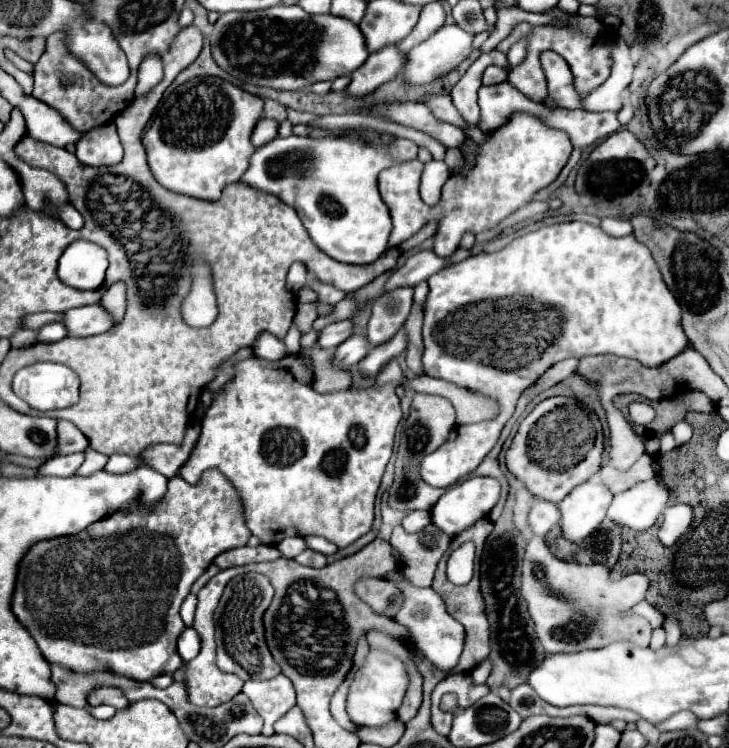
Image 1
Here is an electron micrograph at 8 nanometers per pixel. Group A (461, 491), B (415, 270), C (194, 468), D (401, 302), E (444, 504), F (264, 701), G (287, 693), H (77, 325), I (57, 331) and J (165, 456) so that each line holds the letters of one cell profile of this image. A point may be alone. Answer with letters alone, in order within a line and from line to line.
A E
B
C
D
F G
H
I
J

